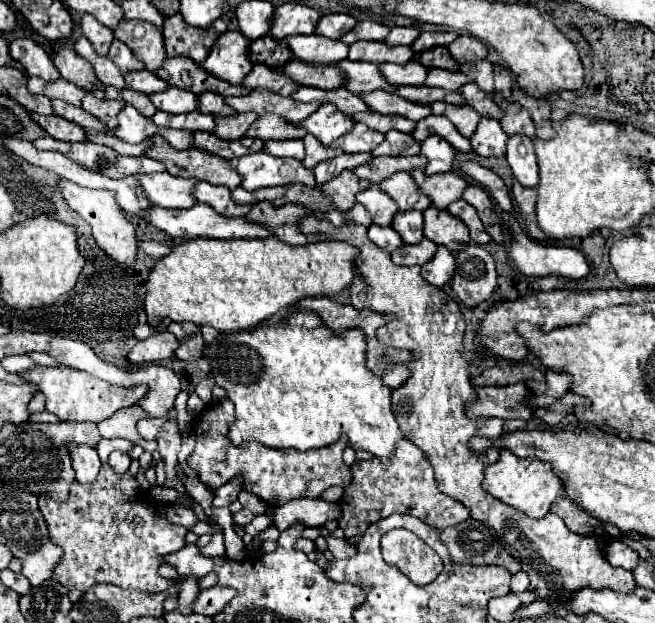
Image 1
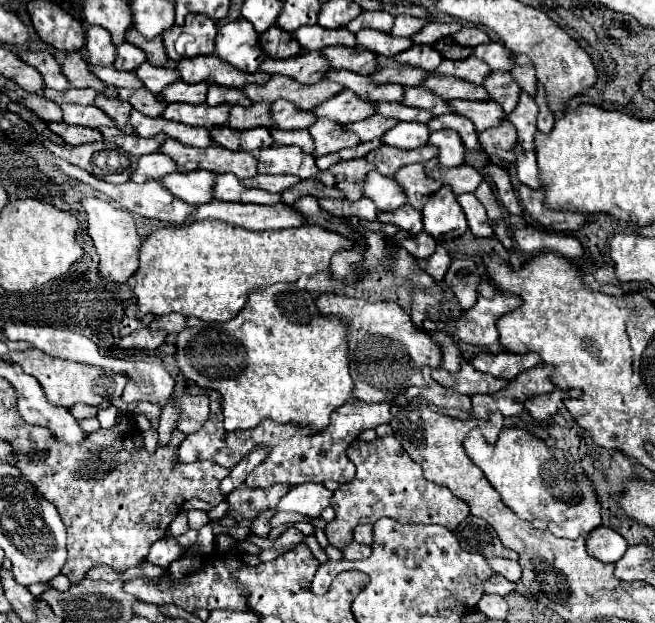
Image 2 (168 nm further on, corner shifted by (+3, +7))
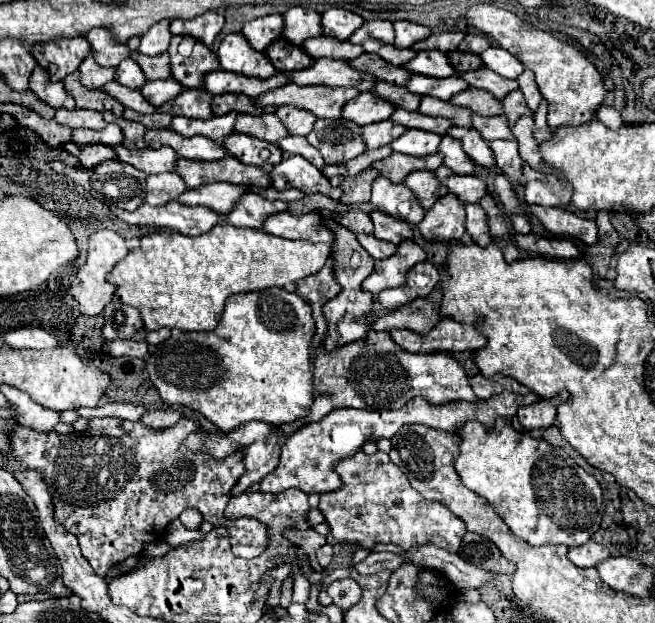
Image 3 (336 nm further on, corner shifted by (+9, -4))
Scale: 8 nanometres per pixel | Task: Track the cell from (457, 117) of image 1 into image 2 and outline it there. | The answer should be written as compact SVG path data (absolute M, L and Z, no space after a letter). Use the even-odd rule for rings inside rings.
M453 99L453 101L449 101L449 105L451 105L451 111L455 111L457 115L463 115L463 117L471 119L477 133L481 133L483 129L499 125L499 121L505 117L503 109L495 101L461 101L461 99Z

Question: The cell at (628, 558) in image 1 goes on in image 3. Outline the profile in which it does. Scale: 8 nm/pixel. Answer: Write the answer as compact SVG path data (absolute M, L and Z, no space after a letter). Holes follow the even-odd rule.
M589 540L587 544L583 546L577 546L577 548L569 548L569 560L579 566L579 568L591 568L595 566L597 562L609 558L609 550L601 544L595 544L593 540Z

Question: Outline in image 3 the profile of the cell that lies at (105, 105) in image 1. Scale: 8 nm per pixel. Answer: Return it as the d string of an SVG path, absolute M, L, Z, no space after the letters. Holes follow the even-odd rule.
M105 112L103 118L105 118L107 122L119 124L124 134L123 146L125 146L125 148L129 148L129 150L141 150L141 148L147 146L144 140L147 128L142 124L125 120L125 118L117 118L113 112Z

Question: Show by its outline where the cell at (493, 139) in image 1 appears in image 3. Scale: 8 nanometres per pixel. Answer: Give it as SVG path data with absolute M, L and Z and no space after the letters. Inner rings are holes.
M493 140L489 144L493 148L493 156L497 160L497 166L511 178L511 180L519 180L523 176L523 160L519 158L517 152L517 142L513 140Z

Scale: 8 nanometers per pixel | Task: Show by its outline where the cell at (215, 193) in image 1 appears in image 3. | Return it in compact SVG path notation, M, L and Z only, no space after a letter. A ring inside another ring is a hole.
M245 194L233 208L233 212L227 214L227 222L233 226L243 226L243 228L261 228L265 224L265 216L273 216L277 212L287 210L287 202L269 202L259 194Z

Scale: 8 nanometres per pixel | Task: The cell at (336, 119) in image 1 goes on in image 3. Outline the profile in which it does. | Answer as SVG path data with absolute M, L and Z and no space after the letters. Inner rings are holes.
M361 92L357 98L353 98L343 108L343 118L353 120L359 126L389 120L389 116L395 112L391 104L385 104L385 100L377 100L377 96L369 96L369 92Z

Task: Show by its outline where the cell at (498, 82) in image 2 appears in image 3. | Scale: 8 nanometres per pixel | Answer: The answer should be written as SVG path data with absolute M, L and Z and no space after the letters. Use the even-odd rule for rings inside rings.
M513 90L511 94L507 94L503 98L503 108L505 108L505 116L509 120L509 124L513 126L521 116L533 116L533 112L527 108L523 92L521 90Z

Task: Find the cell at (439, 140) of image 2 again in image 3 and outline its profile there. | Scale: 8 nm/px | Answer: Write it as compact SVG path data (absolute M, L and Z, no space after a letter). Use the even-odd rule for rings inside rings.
M443 136L439 144L439 154L445 158L445 166L451 168L455 174L473 174L475 172L475 162L467 158L463 146L459 140L451 136Z

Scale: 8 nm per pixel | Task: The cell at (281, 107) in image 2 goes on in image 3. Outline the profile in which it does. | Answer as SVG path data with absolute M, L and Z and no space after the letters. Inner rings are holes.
M279 106L275 114L281 118L289 134L293 136L307 136L313 130L313 124L317 120L317 116L313 116L311 112L295 108L295 106Z

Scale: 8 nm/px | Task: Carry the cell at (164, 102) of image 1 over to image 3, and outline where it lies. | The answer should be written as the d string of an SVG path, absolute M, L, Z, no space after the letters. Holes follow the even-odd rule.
M183 90L175 100L165 104L161 110L171 112L173 116L187 116L187 118L213 118L213 110L209 108L211 98L207 90Z

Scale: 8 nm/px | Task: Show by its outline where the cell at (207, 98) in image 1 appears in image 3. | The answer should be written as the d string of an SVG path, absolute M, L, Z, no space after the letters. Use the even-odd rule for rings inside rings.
M221 94L221 96L213 96L213 112L217 116L229 114L229 112L237 112L237 114L263 114L265 108L257 108L253 104L253 98L245 96L245 94Z

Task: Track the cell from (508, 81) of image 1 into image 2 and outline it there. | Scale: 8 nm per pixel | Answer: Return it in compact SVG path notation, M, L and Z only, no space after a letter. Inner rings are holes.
M525 55L513 57L513 61L515 61L515 65L513 65L513 69L509 71L511 77L515 77L517 85L519 85L525 93L529 93L529 95L533 97L533 95L535 95L535 83L537 83L537 77L535 77L535 69L533 69L531 61L529 61Z

